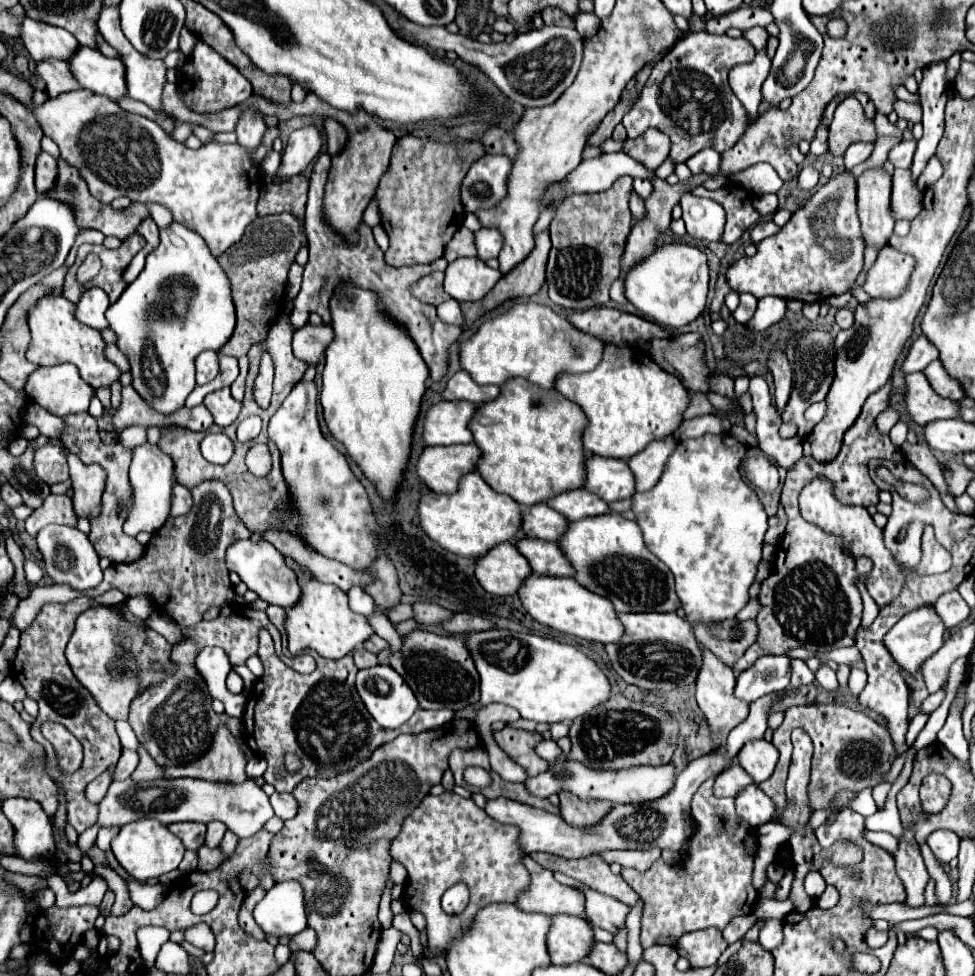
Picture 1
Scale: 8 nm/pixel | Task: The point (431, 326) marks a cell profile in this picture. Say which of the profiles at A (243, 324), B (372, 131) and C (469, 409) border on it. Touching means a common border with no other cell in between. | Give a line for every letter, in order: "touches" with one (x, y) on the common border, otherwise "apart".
A: touches (304, 232)
B: touches (322, 212)
C: apart

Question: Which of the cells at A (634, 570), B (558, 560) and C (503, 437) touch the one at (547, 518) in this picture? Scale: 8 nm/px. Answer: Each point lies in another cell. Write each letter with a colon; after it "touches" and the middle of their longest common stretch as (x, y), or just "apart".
A: touches (565, 532)
B: touches (543, 539)
C: touches (534, 503)

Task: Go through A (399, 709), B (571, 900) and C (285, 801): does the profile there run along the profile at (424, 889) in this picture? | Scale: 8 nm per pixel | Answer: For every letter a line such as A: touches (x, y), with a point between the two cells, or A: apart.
A: apart
B: touches (528, 874)
C: apart

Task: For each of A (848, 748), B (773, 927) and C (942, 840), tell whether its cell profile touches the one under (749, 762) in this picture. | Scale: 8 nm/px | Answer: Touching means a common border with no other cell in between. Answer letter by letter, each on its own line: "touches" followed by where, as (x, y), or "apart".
A: touches (775, 764)
B: apart
C: apart

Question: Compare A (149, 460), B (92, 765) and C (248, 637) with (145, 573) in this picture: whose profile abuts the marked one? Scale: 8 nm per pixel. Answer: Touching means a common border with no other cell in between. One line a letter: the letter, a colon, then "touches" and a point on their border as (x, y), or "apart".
A: touches (161, 526)
B: touches (56, 602)
C: touches (176, 621)

